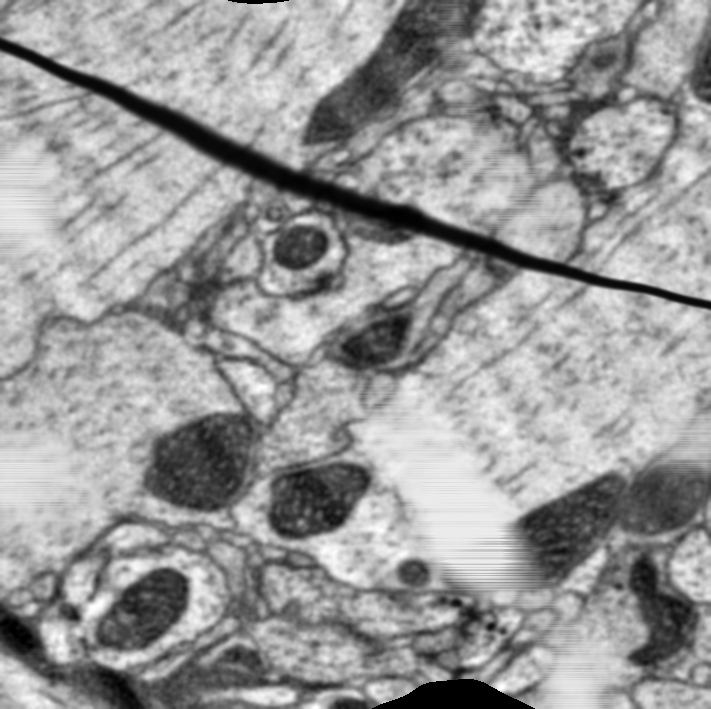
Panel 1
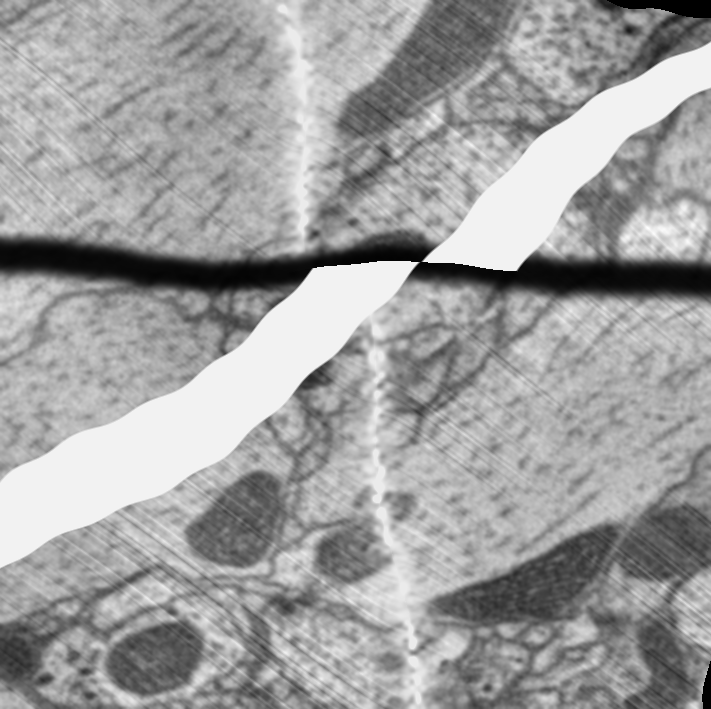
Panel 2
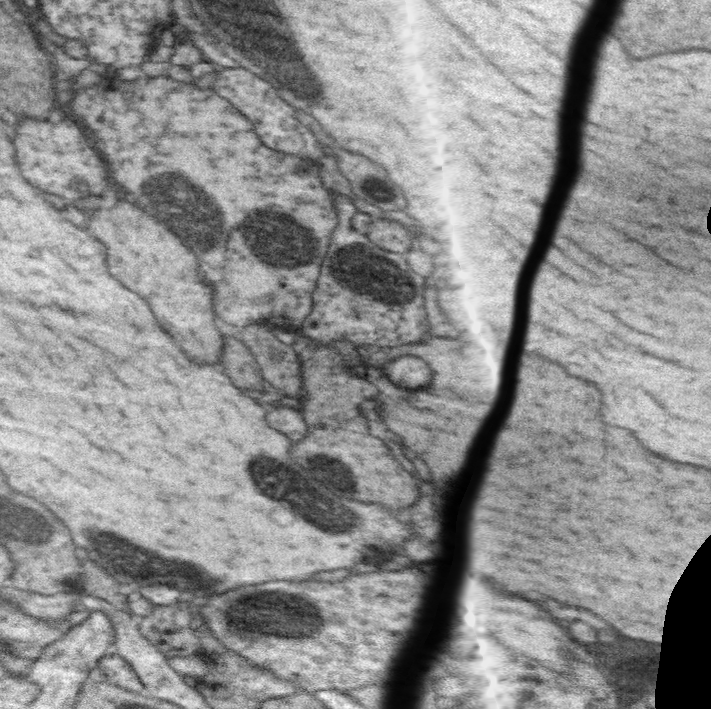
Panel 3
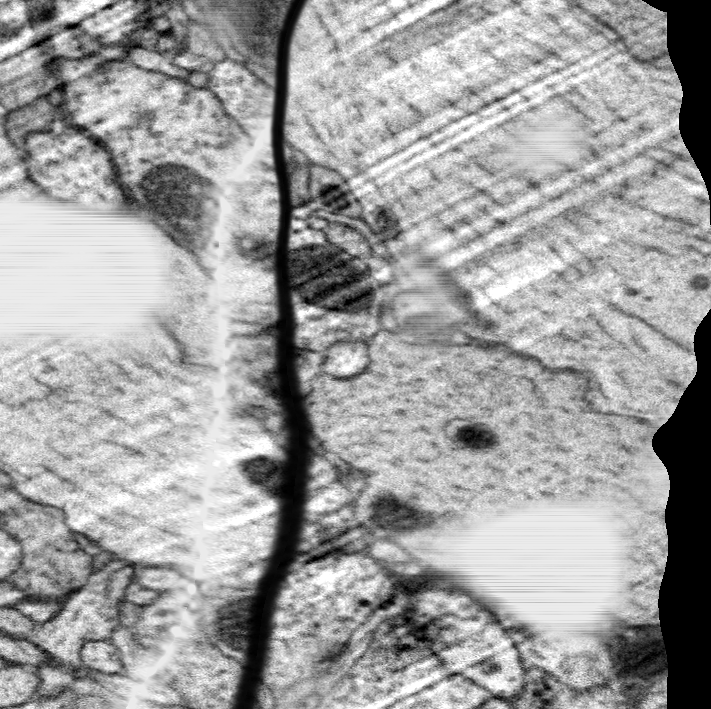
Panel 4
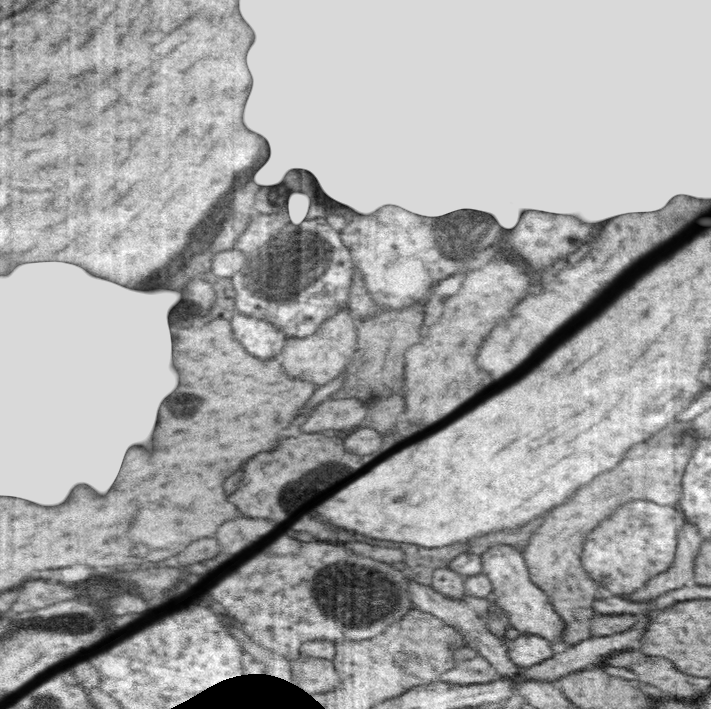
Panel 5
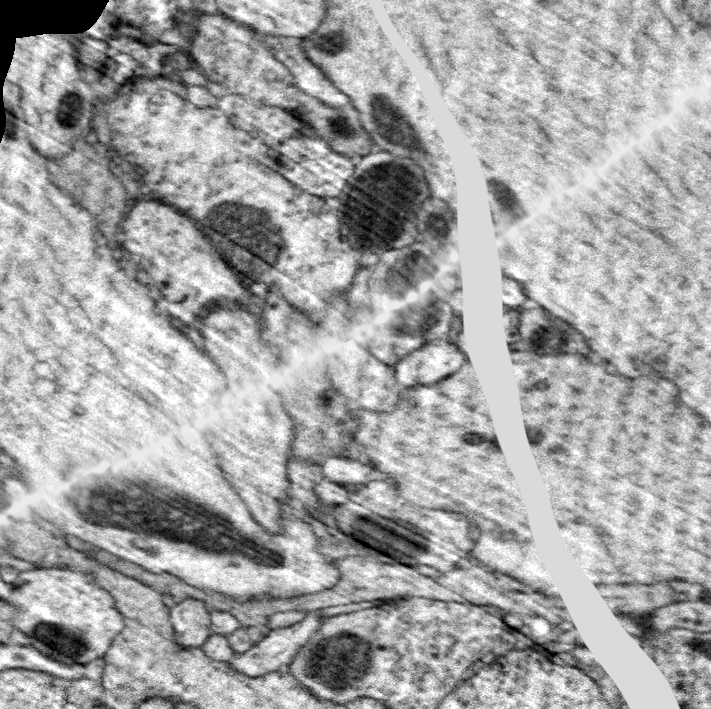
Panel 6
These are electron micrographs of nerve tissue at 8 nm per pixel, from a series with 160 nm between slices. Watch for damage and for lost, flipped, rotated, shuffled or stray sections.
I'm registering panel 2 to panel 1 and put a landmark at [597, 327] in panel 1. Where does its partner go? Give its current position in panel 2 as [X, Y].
[618, 352]

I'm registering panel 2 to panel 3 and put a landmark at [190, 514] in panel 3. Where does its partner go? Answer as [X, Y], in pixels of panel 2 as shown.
[489, 536]

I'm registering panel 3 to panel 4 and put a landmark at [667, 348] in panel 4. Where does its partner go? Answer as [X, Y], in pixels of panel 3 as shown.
[671, 362]

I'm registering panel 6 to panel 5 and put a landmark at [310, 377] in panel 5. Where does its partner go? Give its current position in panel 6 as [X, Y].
[382, 422]

